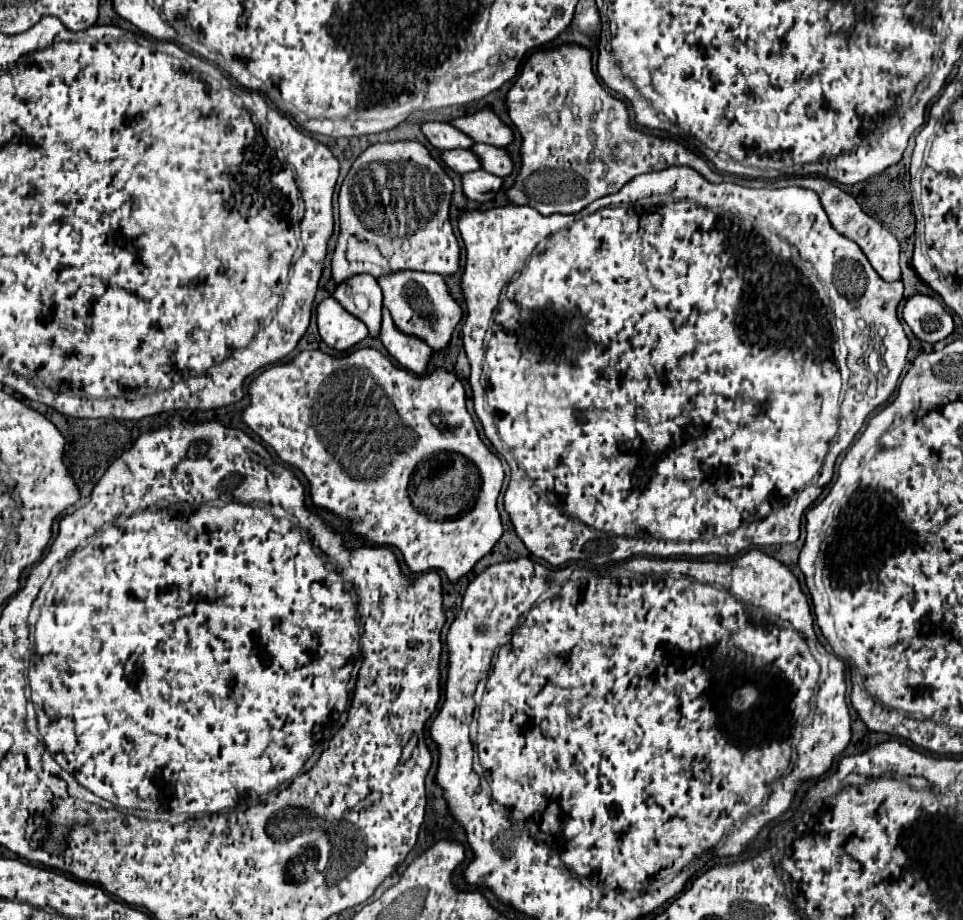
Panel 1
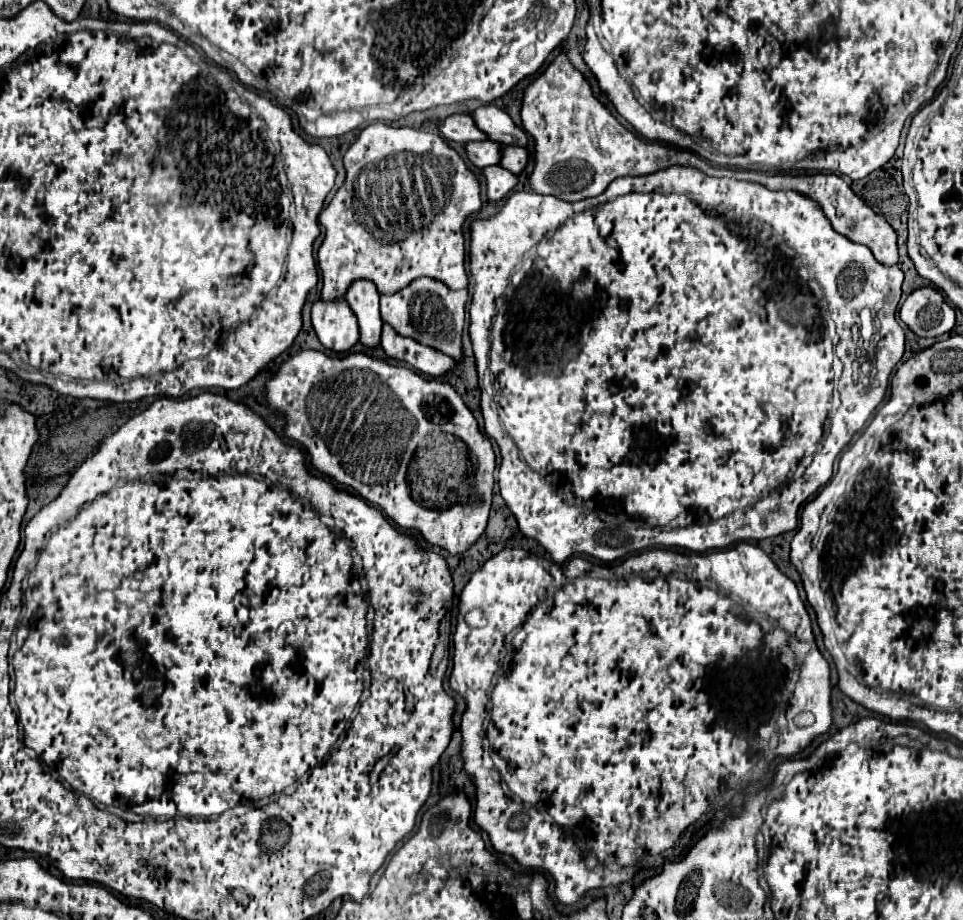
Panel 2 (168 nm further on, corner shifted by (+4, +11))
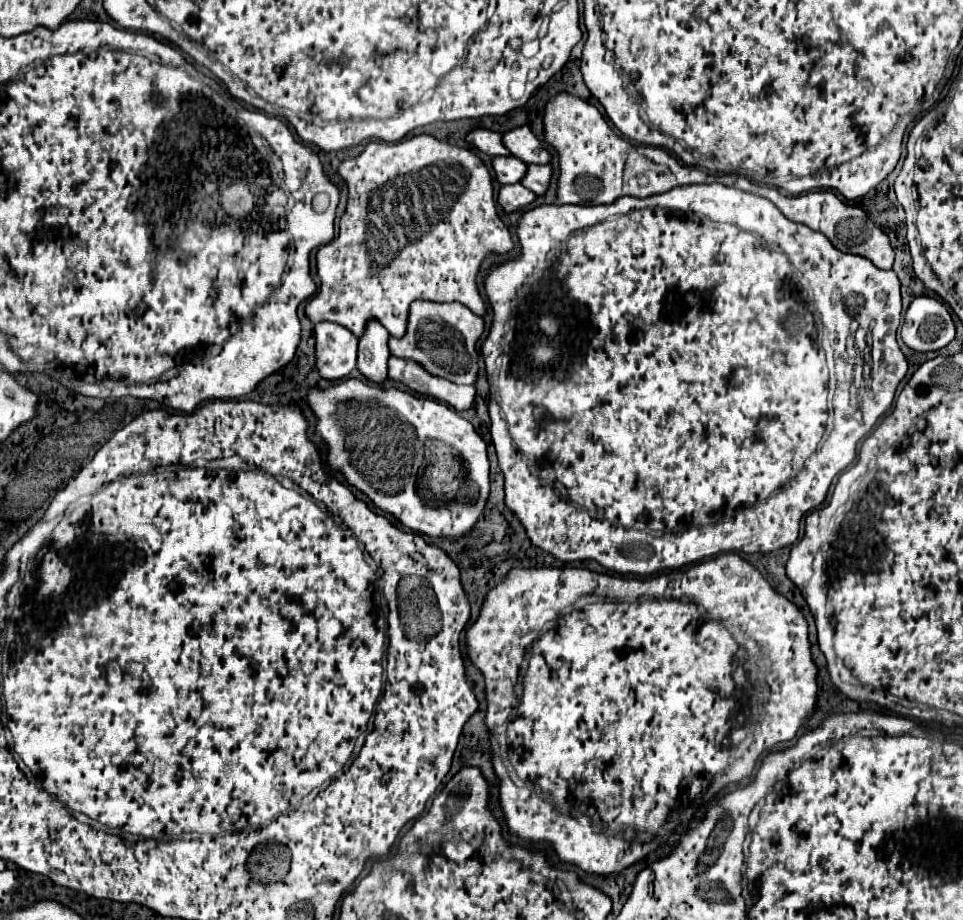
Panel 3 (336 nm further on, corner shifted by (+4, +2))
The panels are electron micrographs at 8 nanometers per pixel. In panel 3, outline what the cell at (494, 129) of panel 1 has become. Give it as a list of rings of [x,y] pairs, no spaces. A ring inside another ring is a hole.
[[[526,125],[504,133],[504,145],[510,149],[510,153],[514,157],[522,159],[524,163],[546,165],[552,161],[550,151],[546,151],[546,147],[534,137],[530,127],[526,127]]]

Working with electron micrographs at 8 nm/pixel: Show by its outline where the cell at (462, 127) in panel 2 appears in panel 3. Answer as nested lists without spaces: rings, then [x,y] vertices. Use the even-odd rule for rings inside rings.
[[[476,129],[466,139],[468,139],[468,143],[476,145],[482,153],[488,153],[492,157],[508,157],[510,155],[506,145],[502,145],[502,135],[496,133],[496,131]]]

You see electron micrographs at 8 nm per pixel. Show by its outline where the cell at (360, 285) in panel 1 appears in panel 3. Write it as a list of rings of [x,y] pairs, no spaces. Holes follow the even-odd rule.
[[[370,321],[366,333],[360,337],[358,371],[372,383],[384,383],[388,379],[388,337],[378,321]]]

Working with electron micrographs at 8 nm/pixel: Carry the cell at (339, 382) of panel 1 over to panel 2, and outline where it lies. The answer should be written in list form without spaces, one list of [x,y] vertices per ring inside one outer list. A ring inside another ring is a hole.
[[[302,350],[296,356],[288,358],[280,364],[280,368],[266,380],[266,402],[274,410],[274,414],[284,418],[284,434],[286,438],[302,444],[310,456],[312,466],[324,476],[334,478],[336,482],[350,486],[358,496],[376,504],[394,524],[402,530],[414,530],[432,546],[440,546],[448,554],[456,556],[466,552],[486,530],[488,514],[492,506],[492,486],[494,486],[494,468],[496,456],[492,452],[490,440],[478,430],[478,422],[454,390],[450,382],[424,378],[410,368],[392,366],[386,360],[376,356],[354,352],[348,356],[326,356],[318,350]],[[434,430],[442,430],[454,436],[464,438],[470,452],[476,456],[478,470],[474,480],[476,502],[458,502],[446,510],[430,510],[412,500],[410,488],[406,482],[406,470],[410,458],[418,446],[418,442]]]

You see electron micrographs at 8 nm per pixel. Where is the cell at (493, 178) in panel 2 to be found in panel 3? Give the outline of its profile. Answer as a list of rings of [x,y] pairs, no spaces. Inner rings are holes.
[[[502,185],[500,187],[500,195],[498,195],[498,203],[502,205],[502,209],[506,213],[514,213],[514,211],[522,211],[526,209],[532,201],[536,199],[536,195],[526,189],[524,185]]]

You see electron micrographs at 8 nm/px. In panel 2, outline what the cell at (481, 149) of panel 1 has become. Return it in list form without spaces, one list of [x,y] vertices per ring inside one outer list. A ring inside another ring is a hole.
[[[502,146],[502,160],[500,166],[510,170],[512,174],[518,174],[524,170],[528,162],[528,150],[522,146]]]

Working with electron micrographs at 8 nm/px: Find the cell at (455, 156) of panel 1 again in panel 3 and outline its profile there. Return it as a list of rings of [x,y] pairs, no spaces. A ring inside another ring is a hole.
[[[494,157],[492,167],[496,171],[496,179],[500,181],[500,185],[520,183],[526,175],[526,163],[518,161],[516,157]]]

